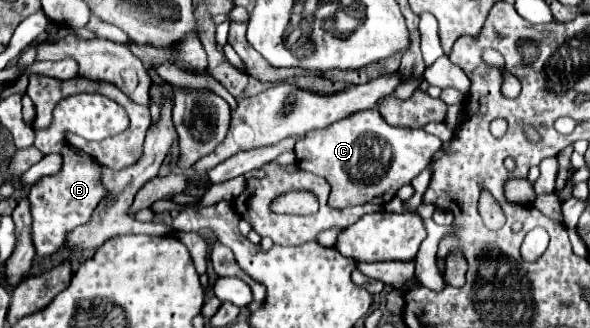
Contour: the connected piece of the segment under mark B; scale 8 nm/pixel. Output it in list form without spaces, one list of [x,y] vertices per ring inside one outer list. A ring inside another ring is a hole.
[[[64,146],[62,158],[64,158],[62,170],[58,174],[40,178],[28,192],[28,198],[32,204],[32,218],[34,218],[32,238],[34,238],[36,254],[40,254],[40,256],[50,256],[58,248],[62,248],[66,242],[66,236],[76,226],[90,222],[96,204],[108,196],[108,190],[102,184],[100,164],[92,156],[80,152],[72,146]]]

